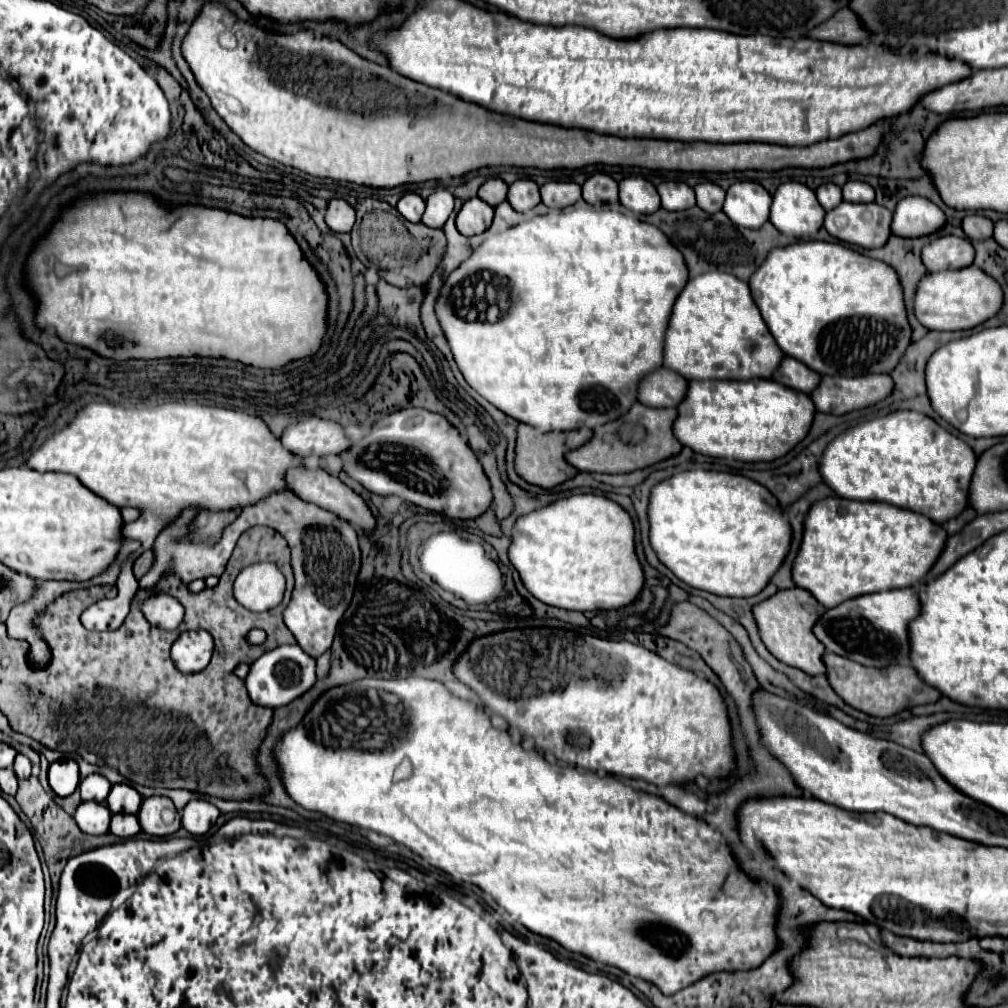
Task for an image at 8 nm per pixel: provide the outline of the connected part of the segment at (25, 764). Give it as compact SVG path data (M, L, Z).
M18 754L16 756L16 760L14 760L14 772L16 772L16 776L18 776L18 780L24 780L24 778L28 778L30 776L30 760L26 758L26 756L22 756L22 754Z

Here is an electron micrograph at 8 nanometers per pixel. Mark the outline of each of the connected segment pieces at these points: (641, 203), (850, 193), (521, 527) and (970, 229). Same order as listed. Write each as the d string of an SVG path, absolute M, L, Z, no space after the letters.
M640 176L624 178L618 184L618 192L620 192L620 204L636 214L652 214L660 208L660 196L654 184Z
M848 180L842 186L842 196L846 202L874 202L874 188L860 180Z
M574 494L518 516L512 528L508 560L518 570L526 590L540 602L566 610L616 610L630 604L644 582L634 552L634 526L626 510L598 494Z
M970 214L964 216L962 220L962 230L966 232L968 238L990 238L992 236L992 220L980 214Z

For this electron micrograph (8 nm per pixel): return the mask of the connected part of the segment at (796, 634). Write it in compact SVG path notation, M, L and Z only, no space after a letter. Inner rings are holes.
M800 588L780 590L768 600L756 604L756 608L752 608L752 616L756 616L756 626L768 652L776 656L780 662L794 666L812 676L826 672L824 662L820 668L820 654L824 654L824 644L820 644L820 640L816 640L816 636L812 634L812 626L820 614L822 606L816 600L812 600L810 592L804 592Z

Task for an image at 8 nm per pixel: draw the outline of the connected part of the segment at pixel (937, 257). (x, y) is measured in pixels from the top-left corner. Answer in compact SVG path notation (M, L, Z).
M940 236L932 240L930 244L924 246L922 252L922 264L926 266L928 272L938 272L938 270L956 270L970 266L974 260L974 248L968 238L958 238L958 236Z

